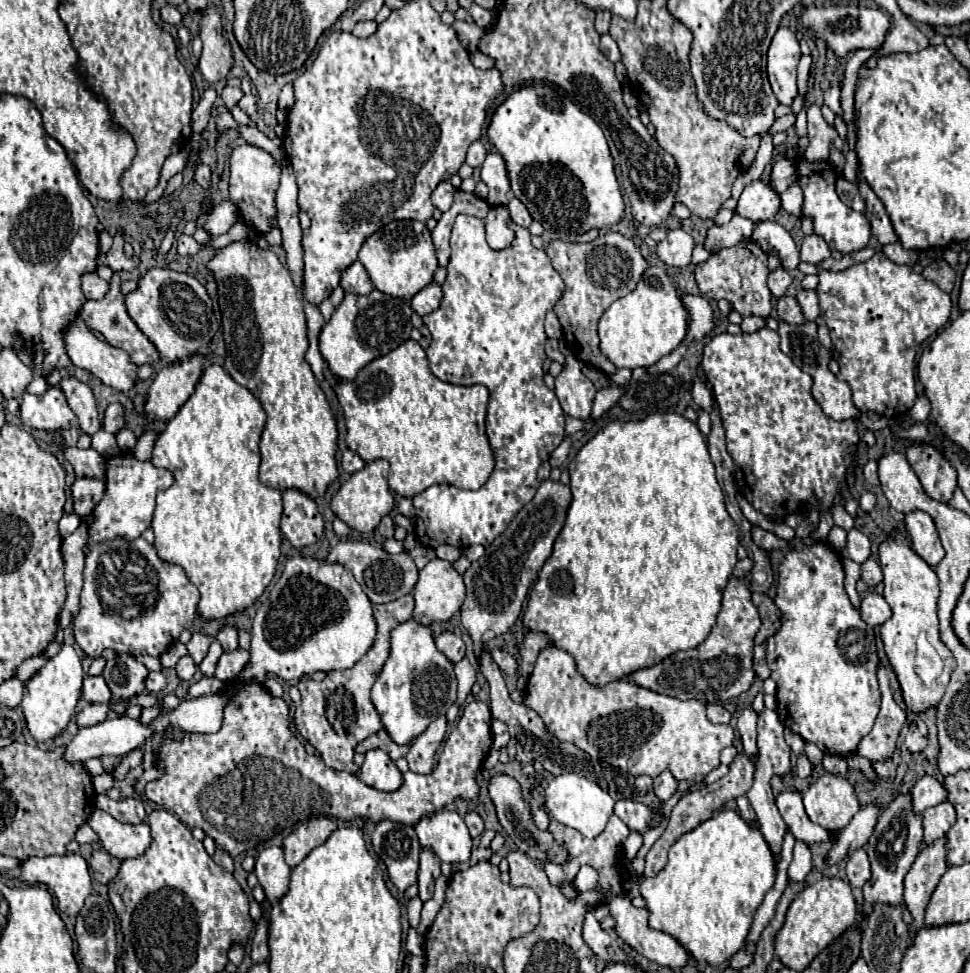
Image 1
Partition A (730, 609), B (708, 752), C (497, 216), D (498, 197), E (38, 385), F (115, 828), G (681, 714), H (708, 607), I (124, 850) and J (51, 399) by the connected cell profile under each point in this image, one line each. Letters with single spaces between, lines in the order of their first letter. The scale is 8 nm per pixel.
A
B G
C
D
E
F I
H
J

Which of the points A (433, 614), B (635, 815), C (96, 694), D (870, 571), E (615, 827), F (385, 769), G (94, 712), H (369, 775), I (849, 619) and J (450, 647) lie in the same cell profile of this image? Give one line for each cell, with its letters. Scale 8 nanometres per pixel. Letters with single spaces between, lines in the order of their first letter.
A
B
C
D
E
F H
G
I
J

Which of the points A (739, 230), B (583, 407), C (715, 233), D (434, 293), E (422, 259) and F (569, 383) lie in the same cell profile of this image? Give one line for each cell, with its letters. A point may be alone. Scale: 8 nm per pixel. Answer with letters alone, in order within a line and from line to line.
A C
B F
D
E

